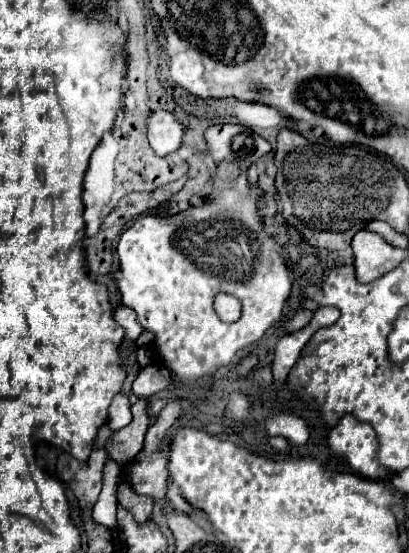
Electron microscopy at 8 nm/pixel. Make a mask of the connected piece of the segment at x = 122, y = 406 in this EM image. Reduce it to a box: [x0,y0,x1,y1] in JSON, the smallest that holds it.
[107,392,133,432]

